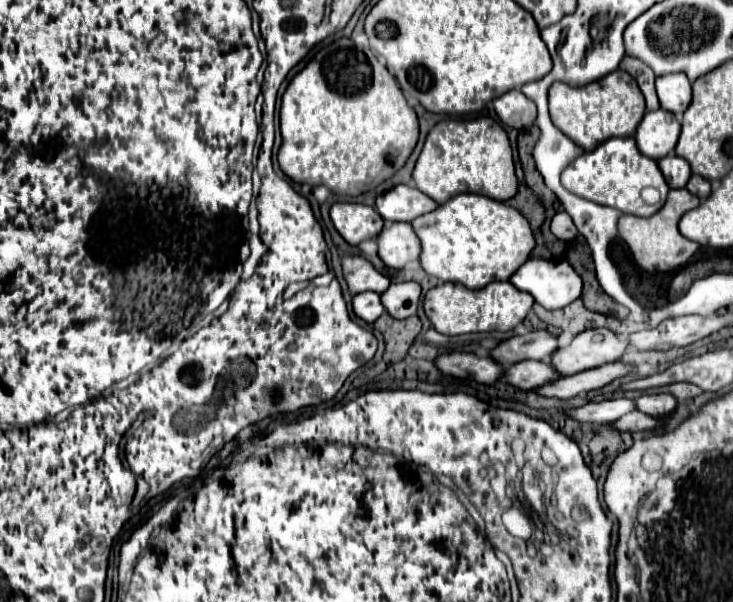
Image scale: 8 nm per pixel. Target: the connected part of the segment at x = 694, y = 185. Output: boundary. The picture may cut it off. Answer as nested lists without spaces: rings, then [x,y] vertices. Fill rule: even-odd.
[[[692,176],[690,182],[686,184],[686,188],[692,194],[696,194],[700,200],[706,200],[710,196],[710,182],[706,178],[702,178],[702,176]]]

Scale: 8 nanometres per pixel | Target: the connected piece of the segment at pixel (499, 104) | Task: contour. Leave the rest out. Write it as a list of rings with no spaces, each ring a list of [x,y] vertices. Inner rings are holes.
[[[510,90],[494,100],[494,108],[502,124],[522,130],[530,128],[536,120],[536,104],[520,90]]]

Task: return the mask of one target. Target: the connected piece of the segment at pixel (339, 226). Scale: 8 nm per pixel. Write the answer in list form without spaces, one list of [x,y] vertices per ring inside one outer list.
[[[336,202],[330,208],[330,218],[340,236],[352,246],[376,238],[384,226],[382,216],[374,208],[354,202]]]

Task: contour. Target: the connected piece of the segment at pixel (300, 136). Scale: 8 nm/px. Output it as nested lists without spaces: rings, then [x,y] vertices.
[[[338,38],[334,40],[332,44],[324,46],[306,66],[304,70],[300,70],[288,84],[284,96],[284,116],[282,116],[282,110],[280,110],[280,132],[282,132],[282,144],[280,144],[280,150],[278,150],[278,166],[280,170],[294,182],[298,184],[310,184],[310,186],[326,186],[330,192],[334,194],[340,194],[340,196],[360,196],[372,188],[376,188],[378,184],[382,184],[384,180],[392,178],[408,160],[408,156],[412,154],[412,150],[416,148],[416,142],[418,142],[418,116],[416,112],[406,104],[406,98],[400,90],[400,86],[396,84],[394,76],[386,70],[386,66],[382,66],[376,58],[372,60],[366,52],[360,52],[354,42],[350,38]]]

